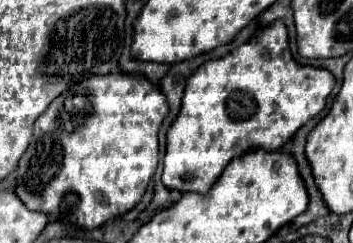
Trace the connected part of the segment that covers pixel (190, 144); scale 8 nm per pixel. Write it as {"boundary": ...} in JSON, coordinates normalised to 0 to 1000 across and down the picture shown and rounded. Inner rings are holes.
{"boundary":[[[779,86],[637,235],[581,251],[530,333],[513,465],[473,539],[462,761],[586,794],[649,663],[700,613],[796,613],[847,523],[909,465],[949,358],[926,284],[847,267],[819,202],[813,111]]]}

